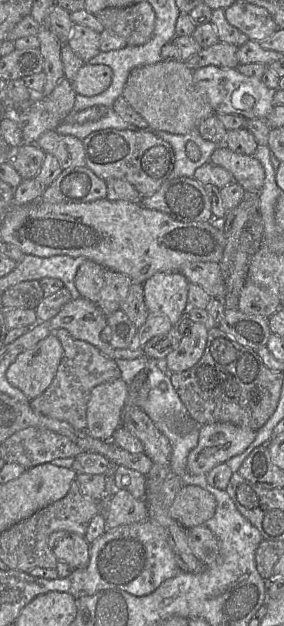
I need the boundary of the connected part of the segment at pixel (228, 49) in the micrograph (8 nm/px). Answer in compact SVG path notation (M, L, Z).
M220 41L212 46L202 48L198 53L184 62L192 70L206 66L236 69L240 64L237 57L237 50L238 47L235 45Z

